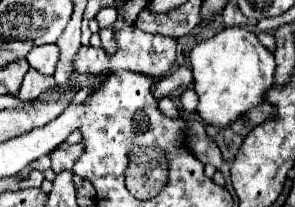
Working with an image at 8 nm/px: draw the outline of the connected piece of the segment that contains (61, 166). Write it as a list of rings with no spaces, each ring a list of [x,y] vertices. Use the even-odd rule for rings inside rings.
[[[61,143],[57,149],[53,149],[51,153],[51,167],[55,173],[61,173],[61,171],[73,171],[73,165],[75,161],[81,157],[83,153],[83,145],[81,143],[75,143],[75,145],[69,145],[69,143]]]

